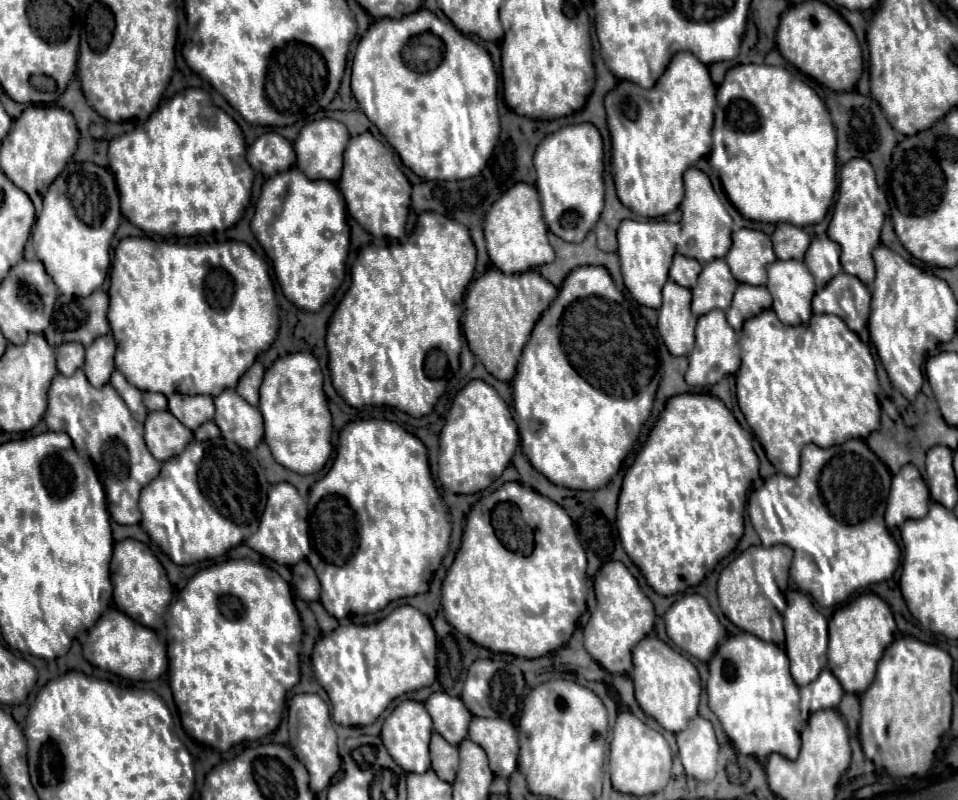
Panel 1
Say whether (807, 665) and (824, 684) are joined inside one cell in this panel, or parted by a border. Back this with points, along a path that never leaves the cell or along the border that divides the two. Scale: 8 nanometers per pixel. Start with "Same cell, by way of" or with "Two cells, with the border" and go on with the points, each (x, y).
Two cells, with the border (814, 712), (810, 710), (810, 706), (812, 706), (812, 688), (810, 688), (810, 684), (818, 678), (822, 670), (828, 668)

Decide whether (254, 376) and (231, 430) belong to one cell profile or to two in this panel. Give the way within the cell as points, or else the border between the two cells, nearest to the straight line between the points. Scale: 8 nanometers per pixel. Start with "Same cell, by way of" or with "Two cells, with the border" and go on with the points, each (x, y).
Two cells, with the border (235, 389), (248, 404), (258, 407)

